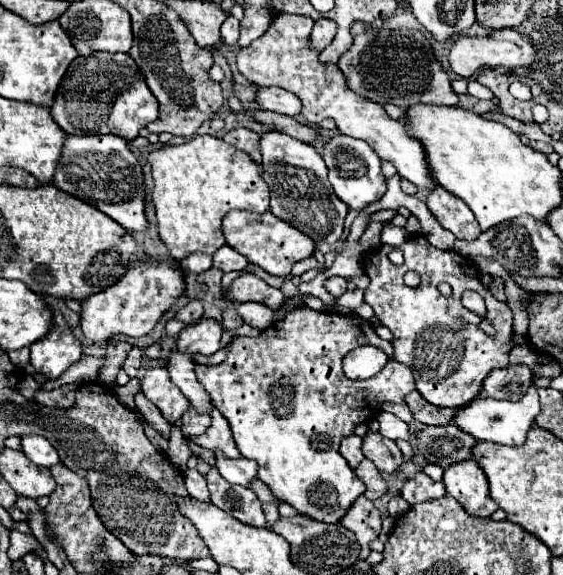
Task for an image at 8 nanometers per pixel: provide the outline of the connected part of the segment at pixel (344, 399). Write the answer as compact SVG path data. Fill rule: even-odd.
M298 308L280 320L280 324L262 330L256 338L234 338L230 342L226 362L218 366L196 366L198 382L206 388L210 402L222 410L230 422L240 454L258 464L258 478L272 490L278 502L290 504L298 514L310 520L338 524L356 498L364 494L364 484L338 452L340 440L350 436L356 424L368 422L372 418L372 408L376 414L380 412L382 402L404 404L404 396L414 390L414 376L410 368L398 364L394 358L390 358L388 364L368 380L348 380L342 372L342 358L350 350L366 344L382 348L388 356L392 356L392 344L378 338L368 320L354 314L342 316L336 312Z

